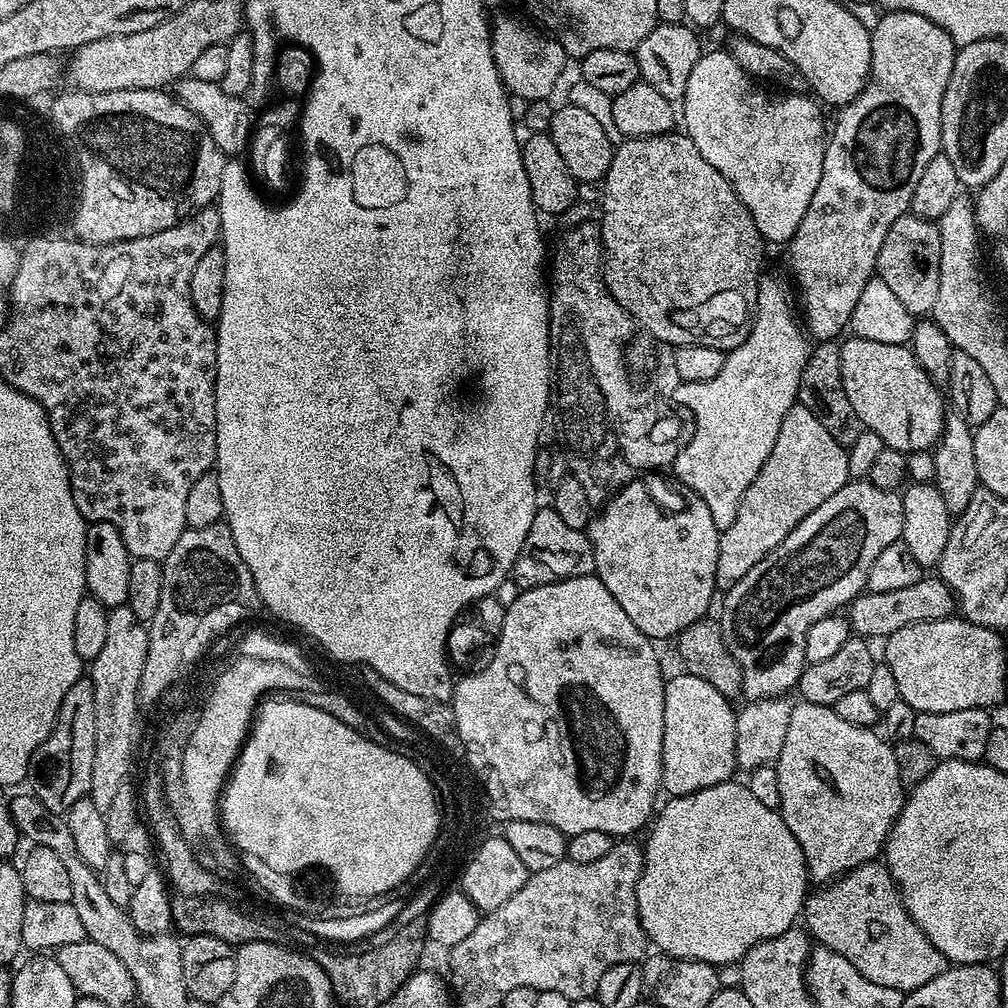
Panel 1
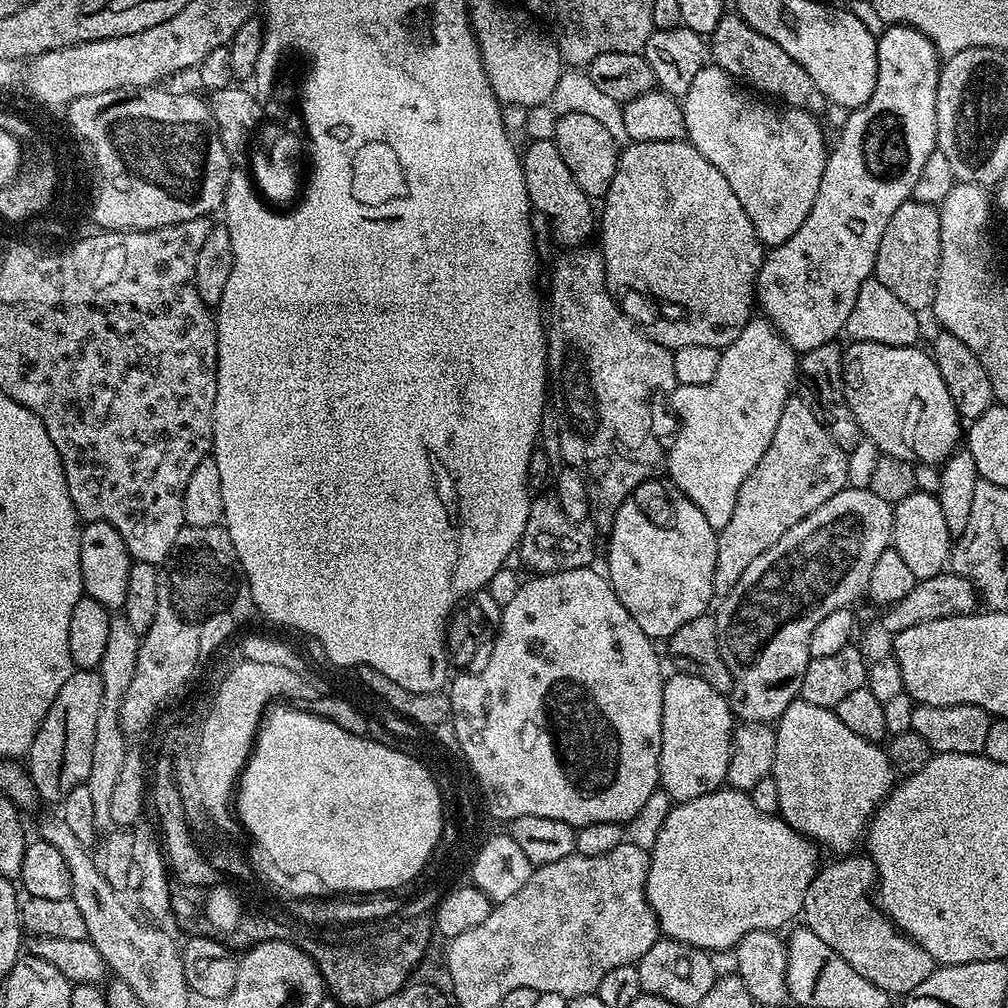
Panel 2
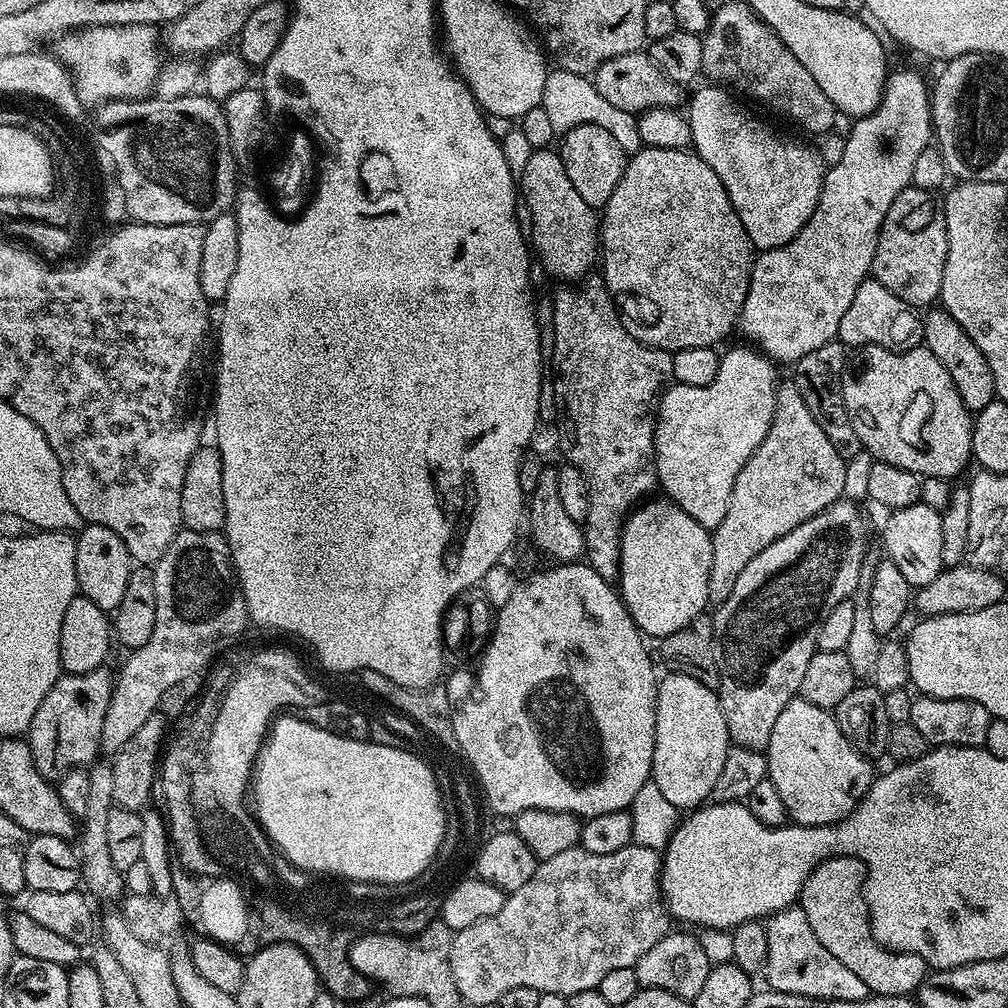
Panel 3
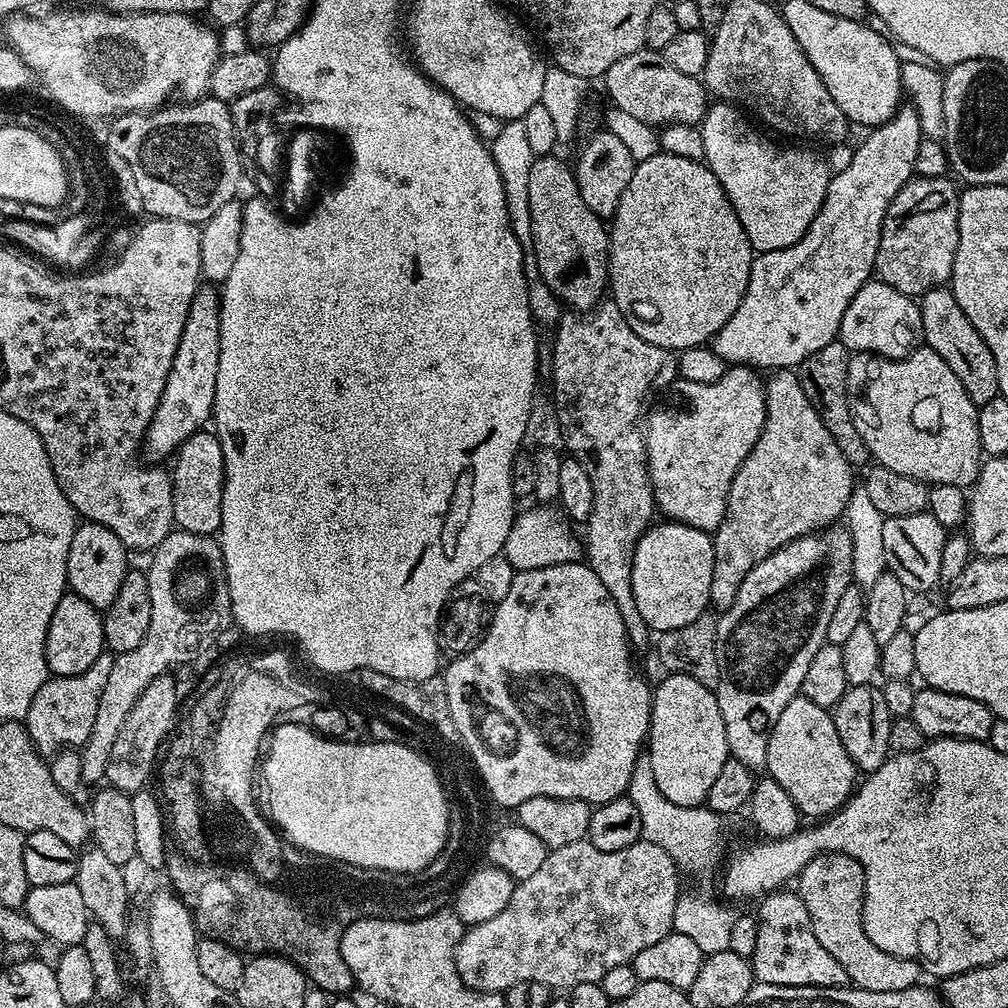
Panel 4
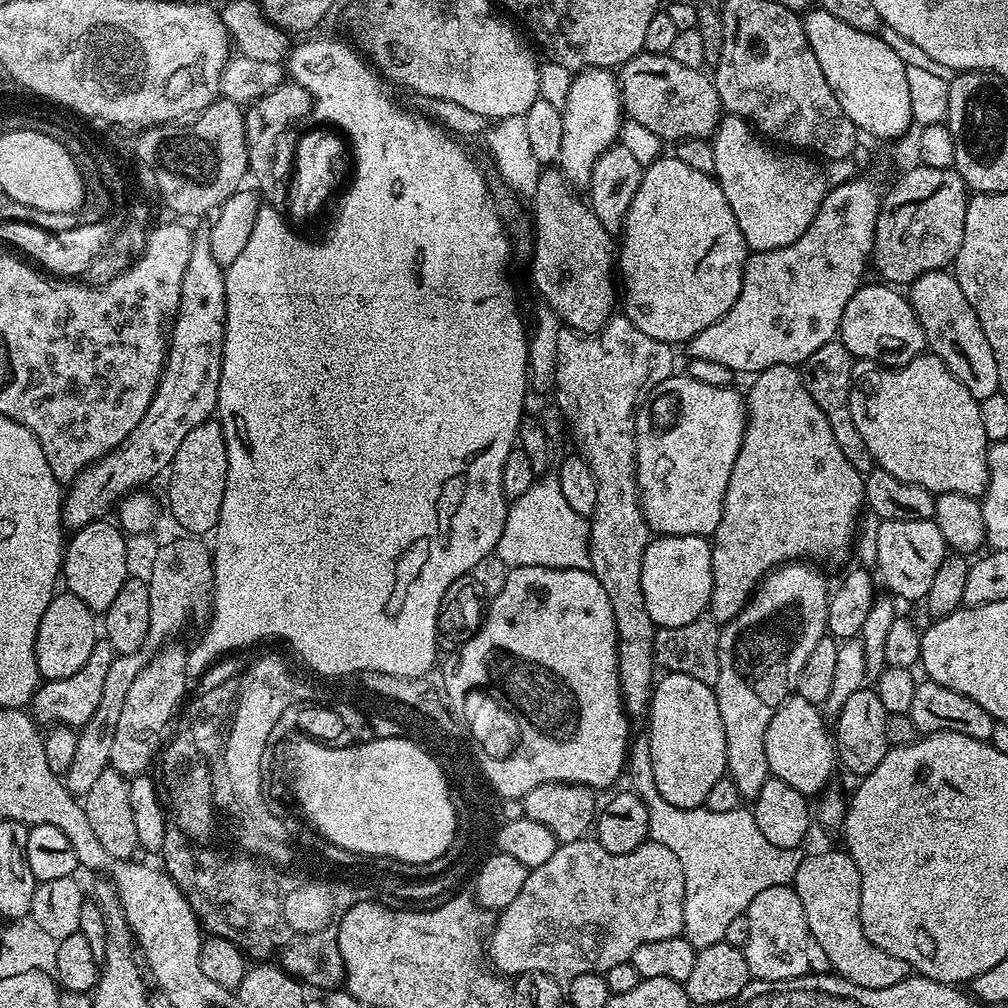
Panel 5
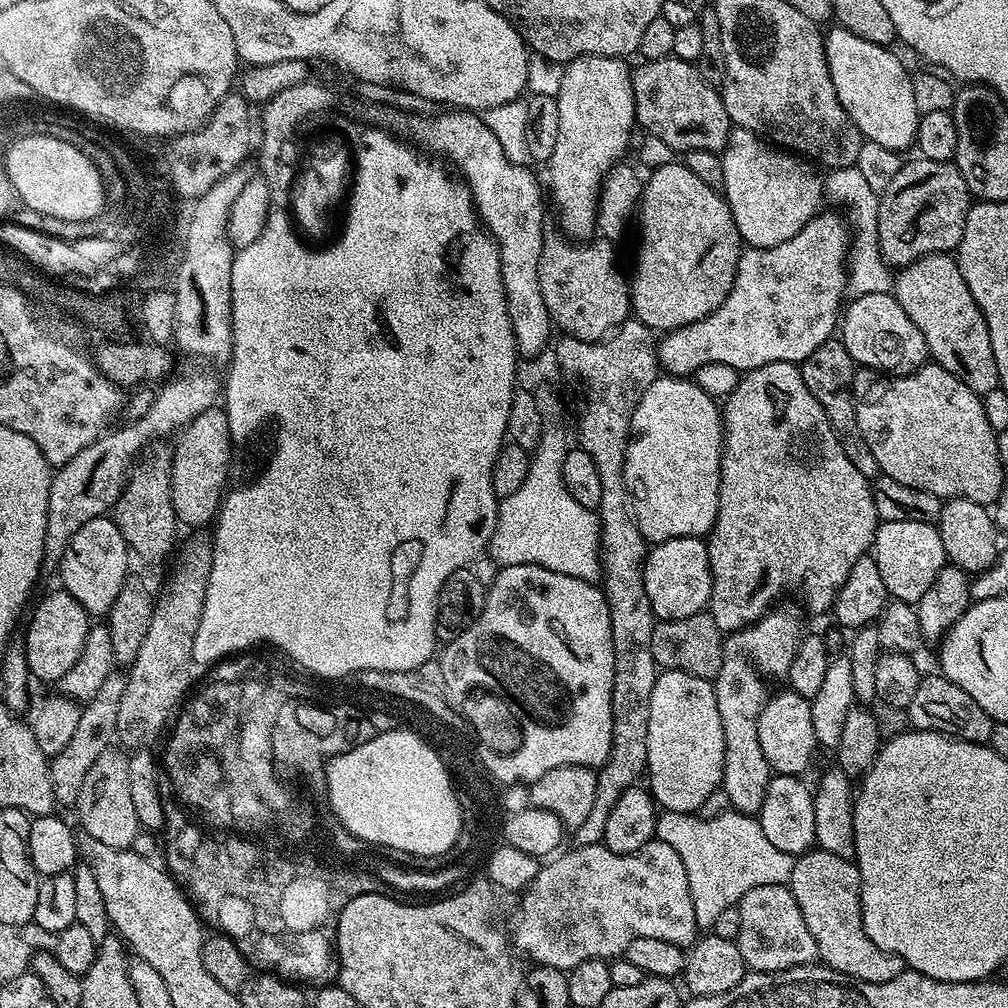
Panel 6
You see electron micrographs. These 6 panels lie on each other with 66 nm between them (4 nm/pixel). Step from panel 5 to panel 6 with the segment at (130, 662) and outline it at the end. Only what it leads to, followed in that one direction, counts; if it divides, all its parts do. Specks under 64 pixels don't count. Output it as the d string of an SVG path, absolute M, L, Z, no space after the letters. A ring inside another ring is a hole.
M114 670L102 690L90 701L83 705L80 717L78 718L78 730L74 730L74 738L62 750L62 754L51 757L50 767L52 770L52 794L57 805L75 805L78 798L78 790L82 786L82 778L86 778L90 766L98 762L98 758L106 751L109 751L116 735L116 723L118 722L118 702L122 702L122 690L124 689L125 673Z

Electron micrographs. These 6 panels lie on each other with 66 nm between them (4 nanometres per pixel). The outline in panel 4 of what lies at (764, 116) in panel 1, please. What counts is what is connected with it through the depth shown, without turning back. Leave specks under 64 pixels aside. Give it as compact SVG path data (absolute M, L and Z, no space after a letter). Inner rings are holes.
M713 103L698 125L704 143L704 160L718 178L722 190L726 190L728 200L734 206L734 214L738 214L738 222L742 222L742 230L746 230L746 238L757 253L794 246L794 242L798 242L798 238L806 234L810 222L814 222L826 198L830 179L828 165L812 152L803 152L800 148L783 148L782 145L759 136L748 125L749 117L739 107L723 103Z

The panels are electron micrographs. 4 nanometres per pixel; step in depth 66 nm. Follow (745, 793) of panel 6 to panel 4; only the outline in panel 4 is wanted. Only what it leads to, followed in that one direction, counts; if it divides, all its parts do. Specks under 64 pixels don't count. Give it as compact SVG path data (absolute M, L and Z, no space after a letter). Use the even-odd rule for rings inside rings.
M837 522L819 532L812 532L809 536L798 538L786 546L782 546L774 554L770 554L758 566L746 574L742 586L738 586L738 594L734 602L728 608L719 613L716 621L716 653L718 654L718 666L720 667L720 681L716 687L716 701L718 710L722 710L722 722L726 726L726 742L728 743L728 754L733 760L737 760L743 766L751 770L763 769L768 762L768 739L772 733L774 722L778 722L778 714L786 710L786 706L795 696L800 695L802 678L806 678L806 670L810 667L810 662L814 659L814 654L818 654L820 647L826 643L826 626L830 626L830 618L834 614L834 606L838 606L838 598L853 583L851 568L851 534L843 523Z

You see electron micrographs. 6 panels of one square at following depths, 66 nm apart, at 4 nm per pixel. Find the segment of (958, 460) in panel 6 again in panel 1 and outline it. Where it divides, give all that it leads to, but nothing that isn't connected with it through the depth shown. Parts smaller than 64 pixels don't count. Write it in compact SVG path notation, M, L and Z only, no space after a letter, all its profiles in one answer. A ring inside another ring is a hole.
M852 336L840 344L840 365L842 386L846 386L846 398L850 398L854 414L865 429L878 434L885 448L905 454L935 449L944 433L946 400L936 389L937 381L922 370L911 347Z

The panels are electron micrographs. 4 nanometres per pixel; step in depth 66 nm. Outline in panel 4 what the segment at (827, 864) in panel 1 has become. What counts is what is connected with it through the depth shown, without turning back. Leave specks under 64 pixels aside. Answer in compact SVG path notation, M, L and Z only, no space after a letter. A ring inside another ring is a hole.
M801 695L795 696L786 710L778 714L778 722L774 722L768 739L766 772L794 798L794 806L798 806L804 818L831 816L848 801L858 784L857 766L850 754L846 754L838 730L834 730L831 711L814 706L810 698Z

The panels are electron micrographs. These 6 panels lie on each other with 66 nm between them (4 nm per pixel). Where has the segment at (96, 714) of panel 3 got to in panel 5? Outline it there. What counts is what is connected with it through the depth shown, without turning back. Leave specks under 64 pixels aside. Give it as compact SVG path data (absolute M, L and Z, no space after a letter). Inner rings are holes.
M103 638L97 639L86 666L78 670L78 674L70 674L70 678L50 680L41 683L30 701L30 712L37 725L63 726L66 728L81 729L90 718L94 718L94 710L102 702L102 689L106 683L106 673L110 671L110 662L114 662L115 650L110 642Z

